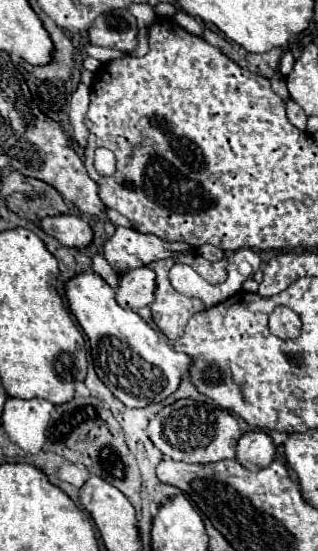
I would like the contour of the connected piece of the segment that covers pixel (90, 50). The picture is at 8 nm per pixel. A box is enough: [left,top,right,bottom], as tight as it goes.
[85,44,125,63]

